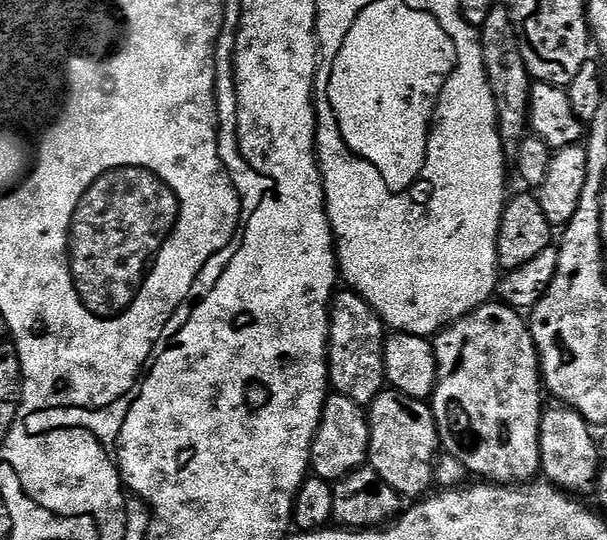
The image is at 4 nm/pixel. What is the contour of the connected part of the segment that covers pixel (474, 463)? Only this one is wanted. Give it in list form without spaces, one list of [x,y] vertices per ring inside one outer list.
[[[491,301],[477,307],[475,311],[471,311],[462,319],[458,319],[450,324],[445,331],[439,331],[433,340],[434,352],[438,358],[438,388],[435,389],[432,396],[432,406],[434,409],[435,419],[442,421],[450,411],[450,406],[455,403],[464,414],[470,418],[470,431],[475,435],[474,443],[458,443],[458,439],[454,435],[443,434],[440,439],[441,446],[448,449],[449,454],[456,456],[460,461],[464,461],[467,472],[471,476],[481,477],[483,480],[496,483],[499,485],[526,485],[531,481],[529,479],[539,478],[542,469],[542,457],[540,451],[540,427],[542,421],[542,413],[544,410],[544,402],[542,403],[542,395],[544,396],[544,384],[542,381],[542,364],[538,362],[538,350],[534,348],[534,338],[530,332],[529,322],[525,318],[522,319],[517,310],[507,307],[501,301]]]

